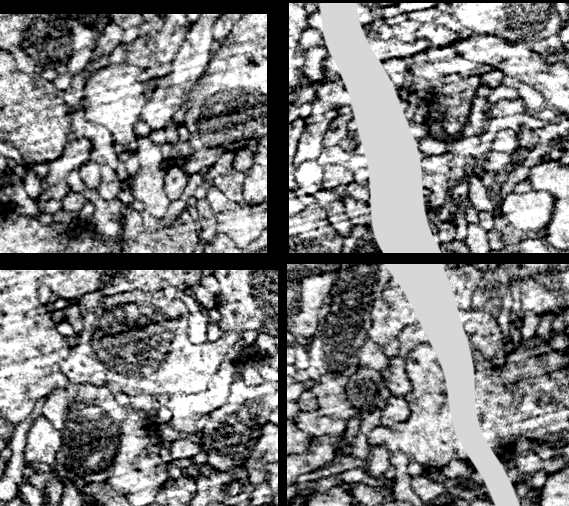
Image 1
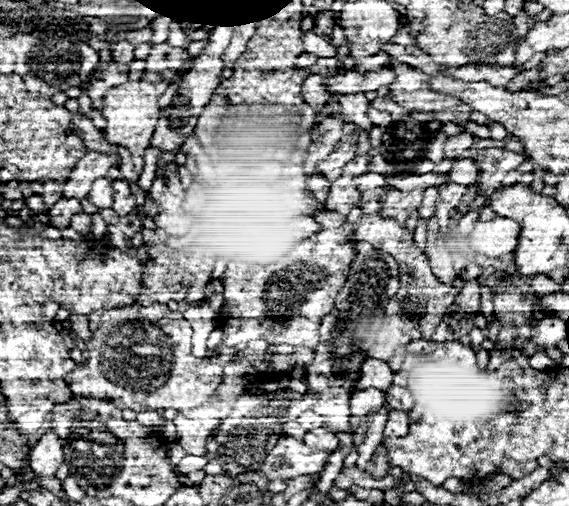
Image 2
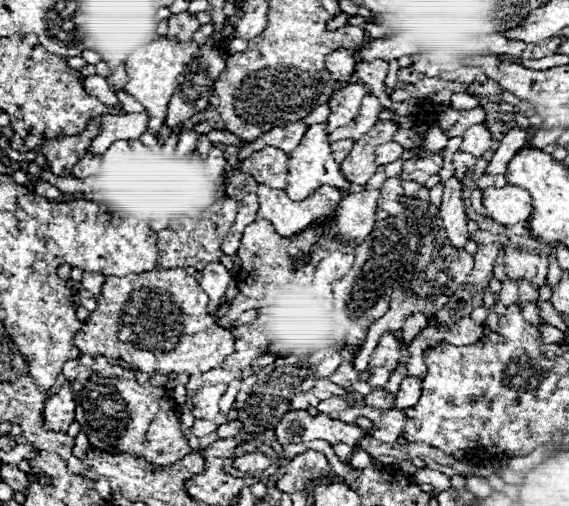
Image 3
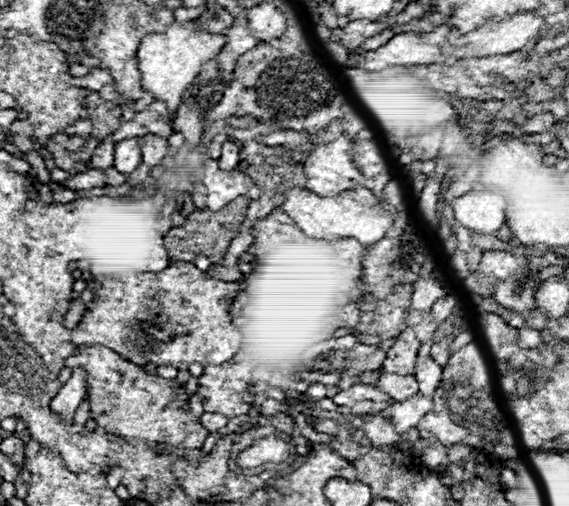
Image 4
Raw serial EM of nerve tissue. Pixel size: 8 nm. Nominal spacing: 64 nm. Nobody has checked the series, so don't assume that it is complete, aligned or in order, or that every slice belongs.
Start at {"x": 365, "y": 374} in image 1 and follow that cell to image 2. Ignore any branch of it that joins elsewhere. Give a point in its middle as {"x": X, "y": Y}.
{"x": 363, "y": 404}

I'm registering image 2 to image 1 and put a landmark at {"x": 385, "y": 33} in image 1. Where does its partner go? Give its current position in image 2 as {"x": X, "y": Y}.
{"x": 344, "y": 67}

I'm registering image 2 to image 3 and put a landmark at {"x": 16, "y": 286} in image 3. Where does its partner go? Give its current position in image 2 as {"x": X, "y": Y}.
{"x": 2, "y": 325}

